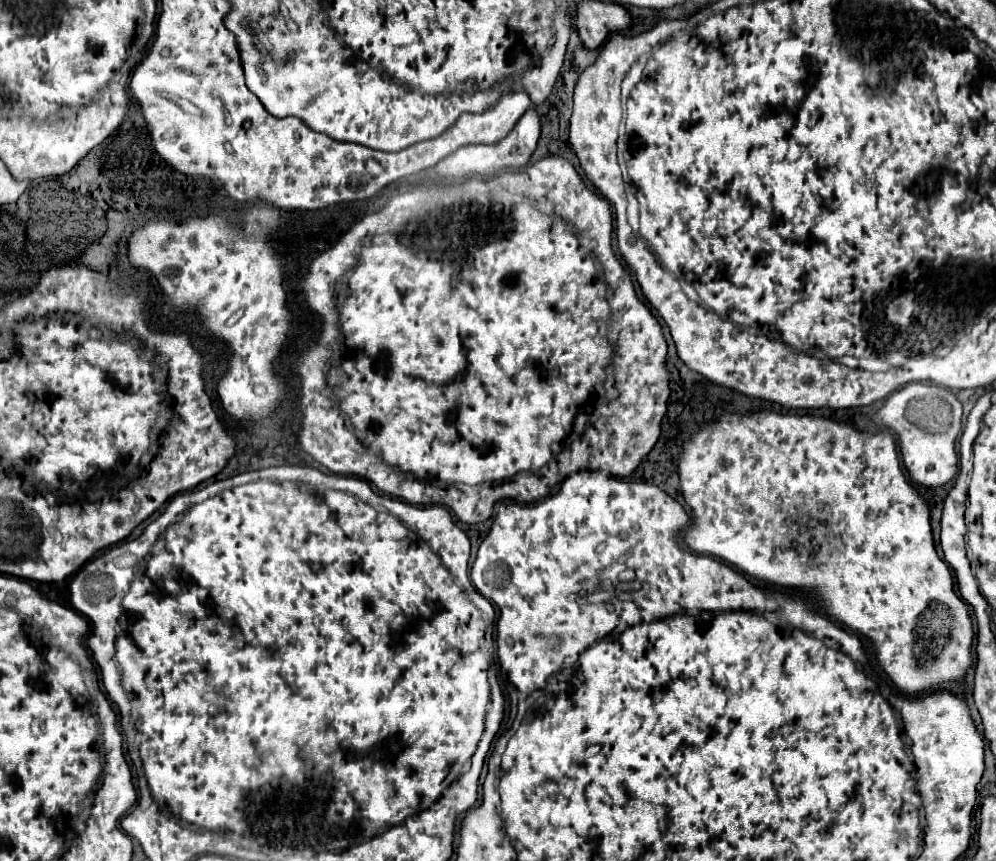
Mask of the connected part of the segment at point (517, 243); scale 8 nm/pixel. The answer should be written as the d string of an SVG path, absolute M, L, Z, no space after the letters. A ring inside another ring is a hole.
M548 156L548 158L542 158L542 160L538 160L538 162L536 162L536 164L532 164L532 166L528 166L528 167L526 167L526 168L524 168L524 169L522 169L522 170L519 170L519 171L515 171L515 172L512 172L512 171L510 171L510 172L502 172L502 173L500 173L500 174L497 174L497 175L494 175L494 176L492 176L492 177L490 177L490 178L486 178L486 180L485 180L485 179L484 179L484 178L479 178L479 177L478 177L478 176L473 176L473 177L470 177L470 178L468 178L468 179L467 179L467 180L460 180L460 181L457 181L457 180L453 180L453 179L446 179L446 180L432 180L432 182L431 182L431 184L430 184L430 183L425 183L425 181L423 181L423 182L420 182L420 183L416 183L416 184L414 184L414 185L412 185L412 186L410 186L410 190L409 190L409 191L408 191L408 192L406 192L406 193L397 193L397 196L396 196L396 197L393 197L393 198L391 198L391 199L390 199L390 201L384 201L384 199L383 199L383 200L382 200L382 199L381 199L381 201L380 201L380 199L378 199L378 198L379 198L379 197L386 197L386 187L385 187L385 188L384 188L384 189L382 189L382 190L381 190L381 191L380 191L380 192L379 192L379 193L378 193L378 194L376 194L376 195L375 195L375 196L373 196L373 197L372 197L372 198L370 198L370 199L367 199L367 200L364 200L364 201L357 201L357 202L362 202L362 203L363 203L363 202L364 202L364 203L365 203L365 204L366 204L366 203L367 203L367 208L368 208L368 210L367 210L367 212L366 212L366 213L365 213L365 216L364 216L364 218L362 218L362 217L359 217L359 218L358 218L358 219L357 219L357 220L356 220L356 221L355 221L355 222L356 222L356 224L354 224L354 223L352 223L352 226L350 226L350 230L348 230L348 232L346 232L346 234L344 234L344 236L342 236L342 238L340 238L340 240L338 240L338 242L336 242L336 244L334 244L334 246L332 246L332 248L328 248L328 250L324 250L324 252L322 252L322 254L318 254L318 256L316 256L316 258L314 258L314 260L312 260L312 262L310 262L310 266L308 266L308 270L306 270L306 274L304 274L304 276L302 276L302 280L300 280L300 292L302 292L302 298L304 298L304 302L306 302L306 306L308 306L308 308L310 308L310 310L312 310L312 312L316 312L316 314L318 314L318 316L320 316L320 318L322 318L322 332L320 332L320 336L318 336L318 340L316 340L316 342L308 342L308 344L306 344L306 346L304 346L304 348L302 348L302 350L300 350L300 356L296 356L296 358L294 358L294 372L296 372L296 374L298 374L298 376L300 376L300 378L302 378L302 398L300 398L300 410L302 410L302 424L300 424L300 446L302 446L302 450L304 450L304 452L306 452L306 454L310 454L310 456L312 456L312 458L314 458L314 460L316 460L316 462L320 462L320 464L322 464L322 466L326 466L326 468L328 468L328 470L330 470L330 472L334 472L334 474L346 474L346 476L358 476L358 478L362 478L362 480L366 480L366 482L370 482L370 484L374 484L374 486L376 486L376 488L378 488L378 490L380 490L380 492L384 492L384 494L388 494L388 496L392 496L392 498L400 498L400 500L404 500L404 502L408 502L408 504L418 504L418 506L432 506L432 504L440 504L440 506L446 506L446 508L450 508L450 510L452 510L452 512L454 512L454 514L456 514L456 516L458 516L458 518L460 518L460 522L464 522L464 524L480 524L480 522L486 522L486 520L488 520L488 518L490 518L490 516L492 516L492 514L494 514L494 504L496 504L496 502L498 502L498 500L504 500L504 498L510 498L510 500L514 500L514 502L520 502L520 504L532 504L532 502L538 502L538 500L542 500L542 498L546 498L546 496L548 496L548 492L550 492L550 490L552 490L552 488L554 488L554 486L556 486L556 484L560 484L560 482L564 482L564 480L566 480L566 478L568 478L568 474L572 474L572 472L578 472L578 470L606 470L606 472L610 472L610 474L612 474L612 476L628 476L628 474L632 474L632 472L634 472L634 470L636 470L636 468L638 468L638 464L640 464L640 462L642 462L642 460L644 460L644 458L646 458L646 456L648 456L648 452L650 452L650 450L652 450L652 448L654 448L654 444L656 444L656 442L658 442L658 438L660 438L660 422L662 422L662 418L664 418L664 414L666 414L666 406L668 406L668 398L670 398L670 374L668 374L668 368L666 368L666 340L664 340L664 334L662 334L662 326L660 326L660 324L658 324L658 320L656 320L656 316L654 316L654 314L652 314L652 312L650 312L650 308L648 308L648 306L646 306L646 304L642 304L642 302L640 302L640 300L638 300L638 296L636 296L636 290L634 290L634 284L632 284L632 276L630 276L630 272L628 272L628 270L626 270L626 266L624 266L624 264L622 264L622 262L620 262L620 258L618 258L618 256L616 256L616 254L614 254L614 250L612 250L612 214L610 214L610 206L608 206L608 202L606 202L606 200L604 200L604 198L602 198L602 196L598 196L598 194L594 194L594 190L590 190L590 188L588 188L588 186L586 186L586 182L584 182L584 180L582 180L582 176L580 176L580 174L578 174L578 172L576 172L576 168L574 168L574 166L572 166L572 164L570 164L570 162L568 162L568 160L566 160L566 158L560 158L560 156ZM580 242L582 242L582 244L584 244L584 246L586 246L586 248L588 248L588 250L590 250L590 252L594 252L594 256L596 256L596 258L598 258L598 260L600 260L600 264L602 264L602 268L604 268L604 278L606 278L606 282L608 282L608 286L610 286L610 294L608 294L608 300L606 300L606 282L604 282L604 280L602 280L602 278L600 278L600 274L598 274L598 270L596 270L596 264L594 264L594 258L592 258L592 256L590 256L590 252L588 252L588 250L586 250L586 248L584 248L584 246L582 246L582 244L580 244ZM351 270L352 270L352 274L350 274L350 278L348 278L348 294L346 294L346 298L344 298L344 302L342 302L342 304L340 304L340 306L338 306L338 307L337 307L337 299L336 299L336 289L335 289L335 288L336 288L336 286L337 286L337 285L338 285L338 284L340 284L340 283L342 283L342 280L343 280L343 279L342 279L342 278L343 278L343 277L344 277L344 275L345 275L345 274L346 274L346 273L347 273L347 272L349 272L349 271L351 271ZM336 320L338 320L338 322L340 322L340 340L342 340L342 344L340 344L340 370L342 370L342 372L344 372L344 378L340 378L340 382L338 382L338 384L336 384L336 396L338 396L338 402L340 402L340 408L342 408L342 412L344 412L344 414L346 414L346 416L348 416L348 418L350 418L350 424L352 424L352 426L354 426L354 428L356 428L356 430L358 430L358 432L362 432L362 434L364 434L364 444L366 444L366 446L368 446L368 447L366 447L366 446L365 446L365 445L364 445L364 444L363 444L363 443L362 443L362 442L361 442L361 441L360 441L360 440L359 440L359 439L358 439L358 438L356 438L356 436L354 436L354 434L352 434L352 432L350 432L350 430L348 430L348 428L346 428L346 424L344 424L344 418L342 418L342 416L340 416L340 412L338 412L338 410L336 410L336 408L334 408L334 404L332 404L332 400L330 400L330 388L328 388L328 384L326 384L326 356L328 356L328 354L330 354L330 346L332 346L332 342L334 342L334 340L336 340L336 336L338 336L338 322L336 322ZM614 332L616 332L616 334L618 334L618 340L616 340L616 346L618 346L618 354L616 354L616 358L614 358L614 360L612 360L612 352L614 352L614 346L612 346L612 342L614 342ZM610 360L612 360L612 362L614 362L614 366L616 366L616 388L618 388L618 398L616 398L616 400L612 400L612 402L602 402L602 400L604 400L604 396L606 396L606 388L604 388L604 380L606 380L606 366L608 366L608 364L610 364ZM574 434L584 434L584 436L582 436L582 438L578 438L578 442L574 442L574 450L564 450L564 448L566 448L566 446L568 446L568 444L572 444L572 440L576 440L576 438L574 438ZM390 466L394 466L394 468L398 468L398 470L400 470L400 472L404 472L404 474L408 474L408 476L410 476L410 478L418 478L418 480L422 480L422 482L418 482L418 480L404 480L404 478L400 478L400 476L398 476L398 474L396 474L396 472L394 472L394 470L392 470L392 468L390 468ZM436 480L440 480L440 482L442 482L442 483L444 483L444 484L445 484L445 487L443 487L443 488L440 488L440 487L438 487L438 486L436 486L436 485L434 485L434 484L433 484L433 482L436 482Z

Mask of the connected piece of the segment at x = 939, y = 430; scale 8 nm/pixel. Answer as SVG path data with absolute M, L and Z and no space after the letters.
M912 382L886 400L874 422L898 436L902 460L914 482L936 488L956 476L958 456L954 444L962 430L962 404L948 388Z

